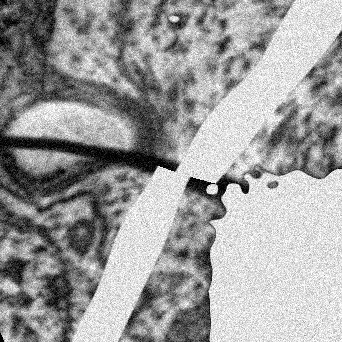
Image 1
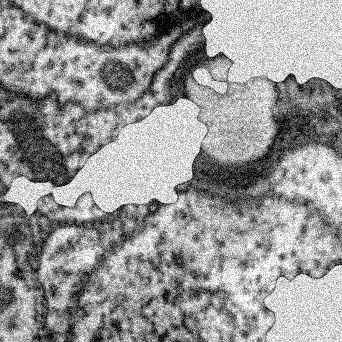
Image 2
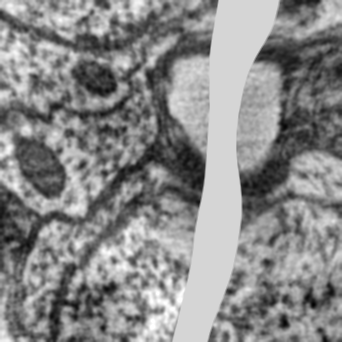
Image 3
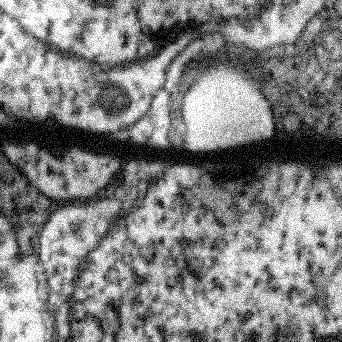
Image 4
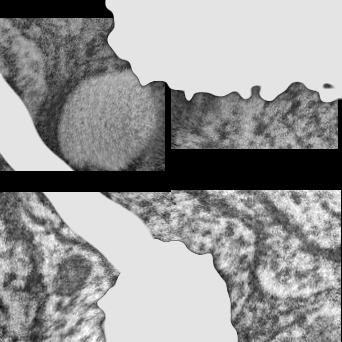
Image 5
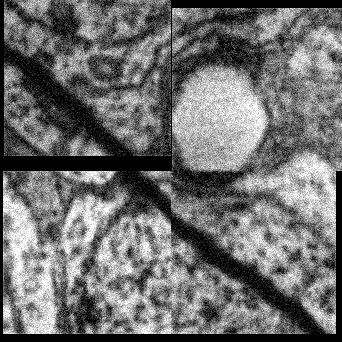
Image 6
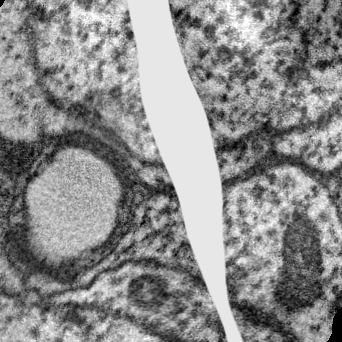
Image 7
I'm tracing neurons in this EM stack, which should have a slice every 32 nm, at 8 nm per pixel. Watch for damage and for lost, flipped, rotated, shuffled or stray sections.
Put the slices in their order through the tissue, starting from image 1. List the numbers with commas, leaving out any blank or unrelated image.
1, 6, 7, 4, 2, 5, 3

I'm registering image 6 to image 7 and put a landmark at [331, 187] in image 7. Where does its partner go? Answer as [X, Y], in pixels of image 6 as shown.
[66, 187]

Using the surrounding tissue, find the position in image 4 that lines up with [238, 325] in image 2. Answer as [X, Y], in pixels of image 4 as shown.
[239, 310]

